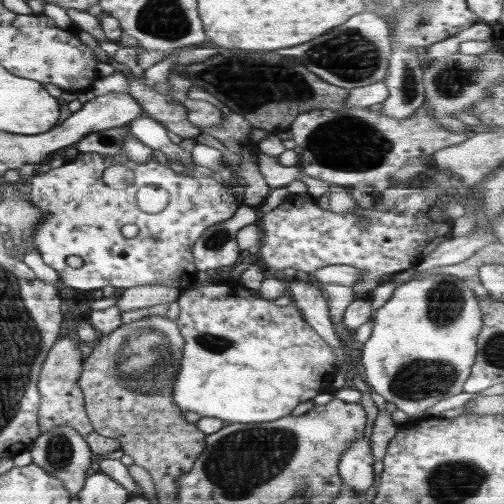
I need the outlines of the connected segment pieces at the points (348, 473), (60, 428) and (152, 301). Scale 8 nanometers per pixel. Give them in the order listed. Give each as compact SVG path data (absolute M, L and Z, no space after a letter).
M371 437L354 439L350 447L342 453L338 470L343 484L358 489L365 498L369 497L374 489L373 464L375 462L370 451Z
M65 424L58 425L40 434L32 443L29 451L32 463L40 465L40 468L46 469L50 475L60 479L71 494L71 498L78 498L80 489L86 481L86 470L91 466L94 454L76 429Z
M162 285L132 286L132 288L122 291L116 305L122 313L128 312L128 310L138 310L138 308L146 308L146 306L174 302L178 300L181 292L182 290L178 288Z

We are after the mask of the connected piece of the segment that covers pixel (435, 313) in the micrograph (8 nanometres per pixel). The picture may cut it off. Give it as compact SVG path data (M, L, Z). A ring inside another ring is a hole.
M450 274L415 278L396 287L391 298L374 314L372 333L364 343L360 358L366 372L366 384L412 419L423 418L425 410L440 400L460 394L470 376L478 351L477 336L483 325L483 316L474 291L466 284L465 280Z

